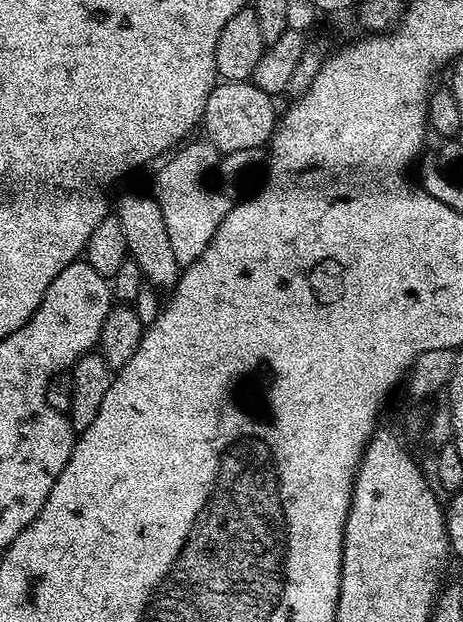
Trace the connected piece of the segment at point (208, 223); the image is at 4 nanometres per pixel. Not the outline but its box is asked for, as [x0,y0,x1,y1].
[151,140,230,267]

